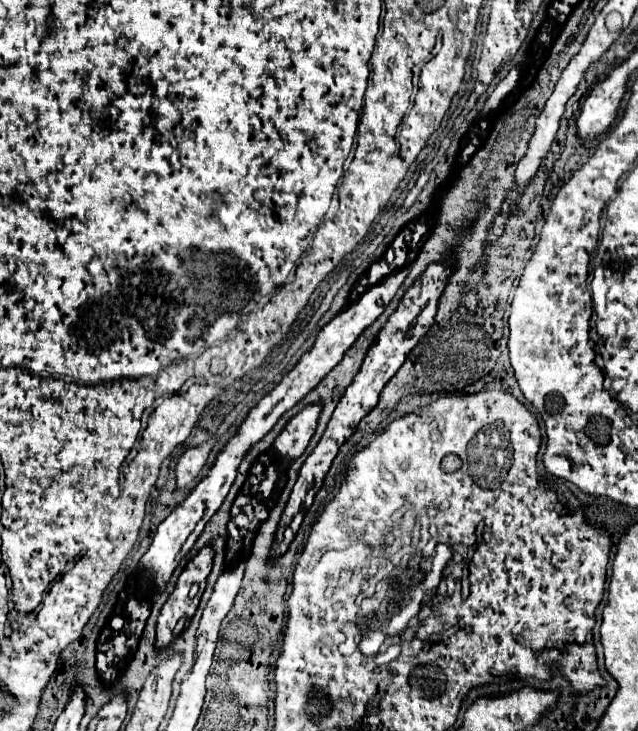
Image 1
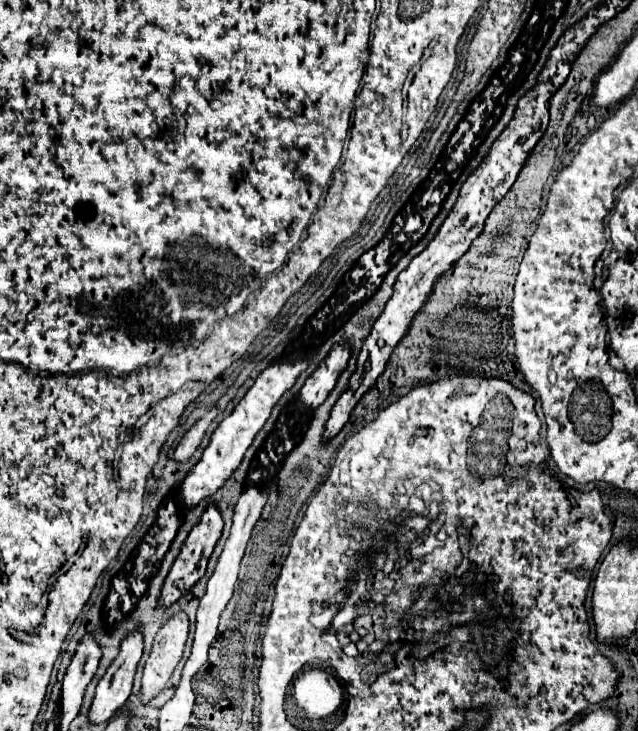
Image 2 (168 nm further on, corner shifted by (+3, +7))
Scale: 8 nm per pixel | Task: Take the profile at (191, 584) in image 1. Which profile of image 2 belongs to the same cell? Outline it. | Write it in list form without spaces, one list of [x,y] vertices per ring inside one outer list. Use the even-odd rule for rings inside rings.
[[[208,506],[206,512],[202,514],[200,524],[198,524],[196,528],[192,528],[188,540],[184,542],[182,552],[178,554],[178,558],[176,558],[176,562],[174,562],[170,574],[168,574],[166,580],[164,580],[162,594],[160,594],[160,598],[158,598],[158,604],[160,604],[162,608],[170,608],[176,600],[180,600],[182,596],[190,594],[192,588],[194,588],[194,584],[204,576],[206,564],[208,564],[208,560],[210,560],[210,556],[212,556],[212,550],[214,550],[214,546],[216,546],[216,542],[218,542],[218,538],[220,538],[220,534],[222,534],[222,526],[224,526],[224,524],[222,524],[222,516],[220,516],[220,512],[216,510],[216,506]]]

